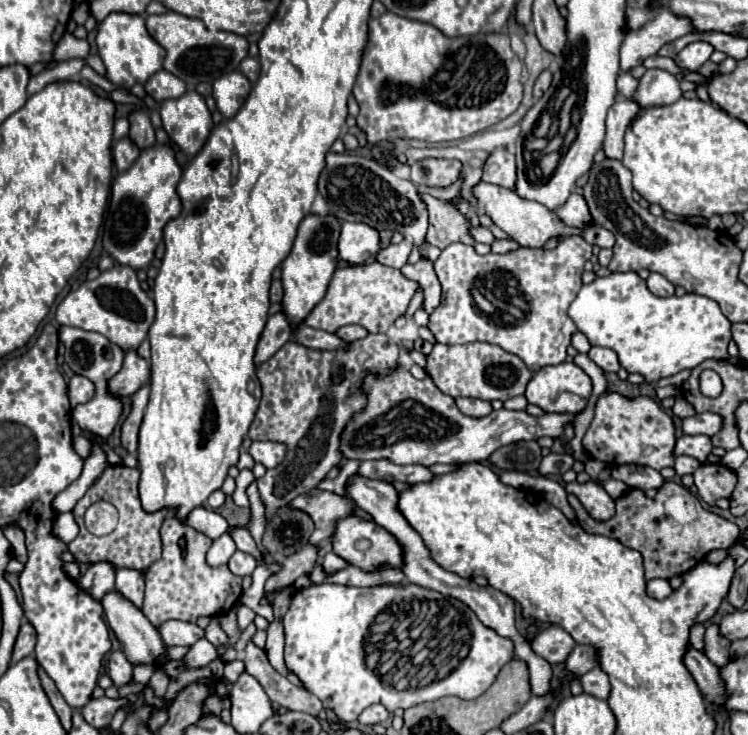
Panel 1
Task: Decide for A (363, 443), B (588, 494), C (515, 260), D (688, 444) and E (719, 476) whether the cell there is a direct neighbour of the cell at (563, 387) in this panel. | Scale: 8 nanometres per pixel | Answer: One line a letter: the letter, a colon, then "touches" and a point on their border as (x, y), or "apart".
A: touches (560, 413)
B: apart
C: touches (548, 365)
D: apart
E: apart

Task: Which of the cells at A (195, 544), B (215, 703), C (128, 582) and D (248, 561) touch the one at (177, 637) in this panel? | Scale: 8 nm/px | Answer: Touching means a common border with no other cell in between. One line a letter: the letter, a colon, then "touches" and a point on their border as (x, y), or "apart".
A: touches (176, 619)
B: apart
C: apart
D: apart

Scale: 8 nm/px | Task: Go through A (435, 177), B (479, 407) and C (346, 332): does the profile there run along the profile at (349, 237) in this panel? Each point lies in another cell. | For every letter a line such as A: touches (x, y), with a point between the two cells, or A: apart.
A: apart
B: apart
C: apart

